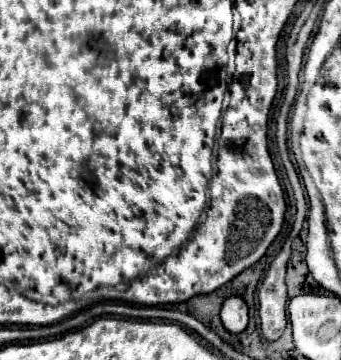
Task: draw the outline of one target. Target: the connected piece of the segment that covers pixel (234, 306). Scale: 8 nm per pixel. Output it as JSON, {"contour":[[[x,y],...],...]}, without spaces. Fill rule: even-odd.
{"contour":[[[228,297],[220,311],[222,323],[230,333],[242,333],[248,325],[248,305],[242,297]]]}

